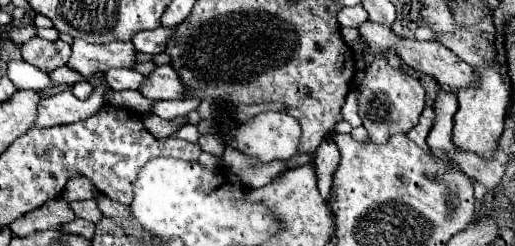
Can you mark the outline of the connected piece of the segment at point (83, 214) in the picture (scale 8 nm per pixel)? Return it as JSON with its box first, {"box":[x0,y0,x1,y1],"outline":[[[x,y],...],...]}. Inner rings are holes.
{"box":[69,198,103,222],"outline":[[[91,198],[91,200],[83,200],[83,202],[71,202],[69,204],[71,206],[71,210],[79,216],[79,218],[83,218],[83,220],[89,220],[89,222],[99,222],[99,218],[103,216],[101,214],[101,210],[97,208],[97,198]]]}

